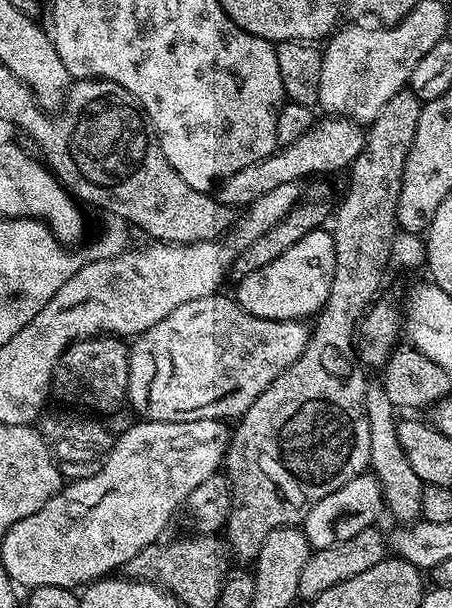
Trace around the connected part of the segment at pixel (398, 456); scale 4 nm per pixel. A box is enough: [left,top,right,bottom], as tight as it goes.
[365,382,426,524]

